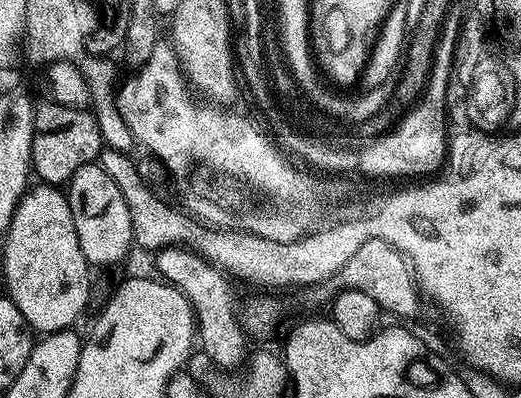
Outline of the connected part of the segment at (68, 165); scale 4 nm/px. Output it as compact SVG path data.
M49 101L49 103L44 103L35 108L36 112L36 132L32 134L32 171L34 172L35 178L36 175L41 184L51 184L51 185L64 185L67 184L68 179L70 177L74 177L74 173L78 173L78 169L82 169L82 165L86 165L87 163L95 163L97 162L98 156L102 151L102 140L100 137L99 126L96 123L96 118L93 115L91 110L86 109L86 111L80 111L84 109L77 109L75 106L66 104L66 103L57 103L55 101Z

